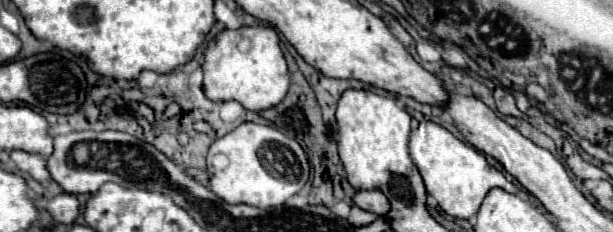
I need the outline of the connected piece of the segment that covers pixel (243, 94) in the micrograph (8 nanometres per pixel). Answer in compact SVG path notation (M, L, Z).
M241 27L235 31L221 31L213 41L209 41L203 61L203 91L211 101L239 101L245 109L263 111L281 103L289 89L289 71L287 61L279 47L279 35L273 27Z

